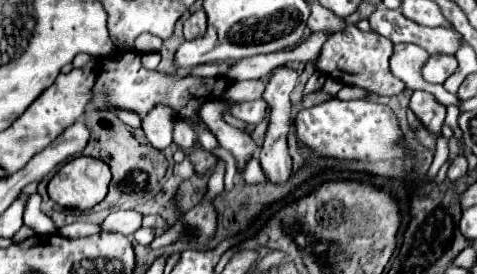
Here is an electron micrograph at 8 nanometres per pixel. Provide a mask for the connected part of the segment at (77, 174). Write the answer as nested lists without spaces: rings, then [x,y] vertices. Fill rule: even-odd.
[[[78,156],[56,172],[48,184],[48,194],[62,208],[90,210],[106,198],[110,178],[108,164]]]

